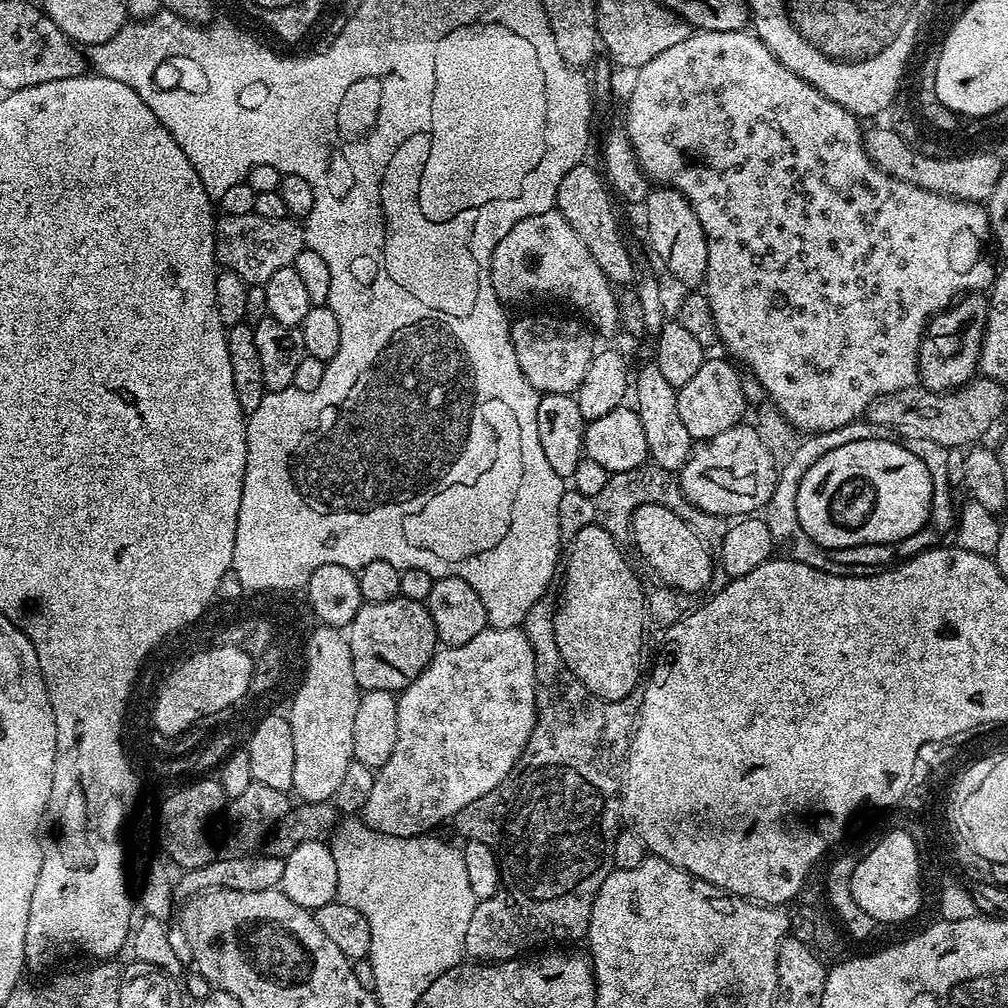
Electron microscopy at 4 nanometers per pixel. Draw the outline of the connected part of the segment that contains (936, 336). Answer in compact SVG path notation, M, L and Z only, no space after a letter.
M980 294L965 295L951 308L932 317L918 354L918 380L927 391L952 392L955 388L963 388L977 375L987 321L988 302Z

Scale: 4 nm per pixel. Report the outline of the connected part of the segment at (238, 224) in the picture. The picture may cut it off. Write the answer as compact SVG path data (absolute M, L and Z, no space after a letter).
M255 213L250 215L221 215L216 222L216 261L227 271L238 274L248 284L265 284L275 271L291 267L297 255L306 246L304 228L295 219L259 218Z

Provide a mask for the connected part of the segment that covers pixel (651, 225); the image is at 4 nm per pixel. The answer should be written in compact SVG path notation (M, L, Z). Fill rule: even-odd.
M656 186L649 191L642 205L644 211L644 224L648 227L648 244L652 252L664 263L664 268L680 284L685 284L685 289L696 290L704 283L704 275L708 269L708 239L702 230L702 224L698 222L698 216L686 202L686 198L678 190Z

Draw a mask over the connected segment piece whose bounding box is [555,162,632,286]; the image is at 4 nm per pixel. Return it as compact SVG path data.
M581 162L578 166L574 166L574 170L570 170L570 174L566 174L566 178L562 178L562 182L558 182L555 211L560 212L562 218L566 218L566 222L570 222L570 226L574 226L574 234L578 234L578 238L582 238L582 242L586 242L586 250L590 250L590 254L594 254L594 262L598 262L598 267L601 268L602 274L606 274L608 281L614 286L624 286L629 283L627 280L628 271L632 268L632 256L628 253L627 246L624 245L623 234L620 233L620 220L616 217L615 206L612 205L613 193L606 183L605 177L597 169L596 172L588 165L588 162Z

